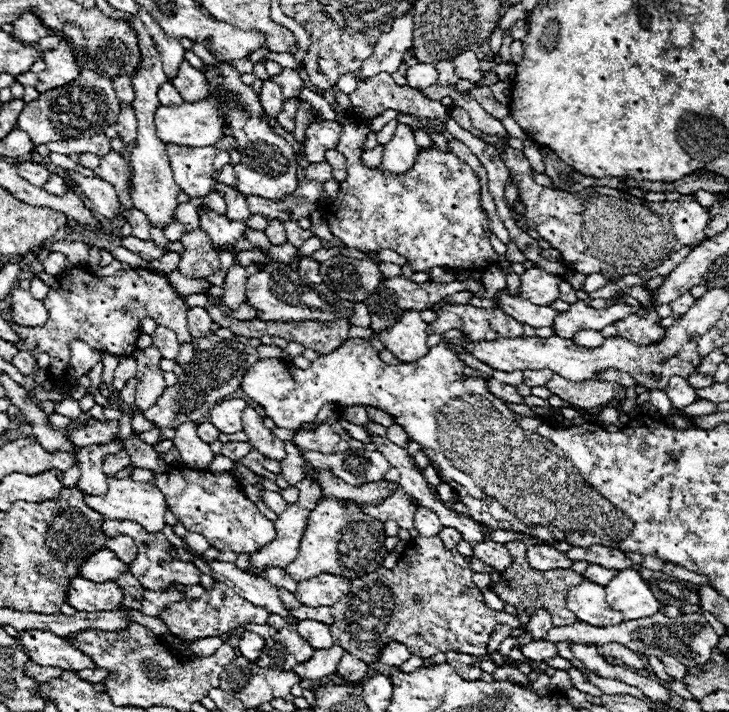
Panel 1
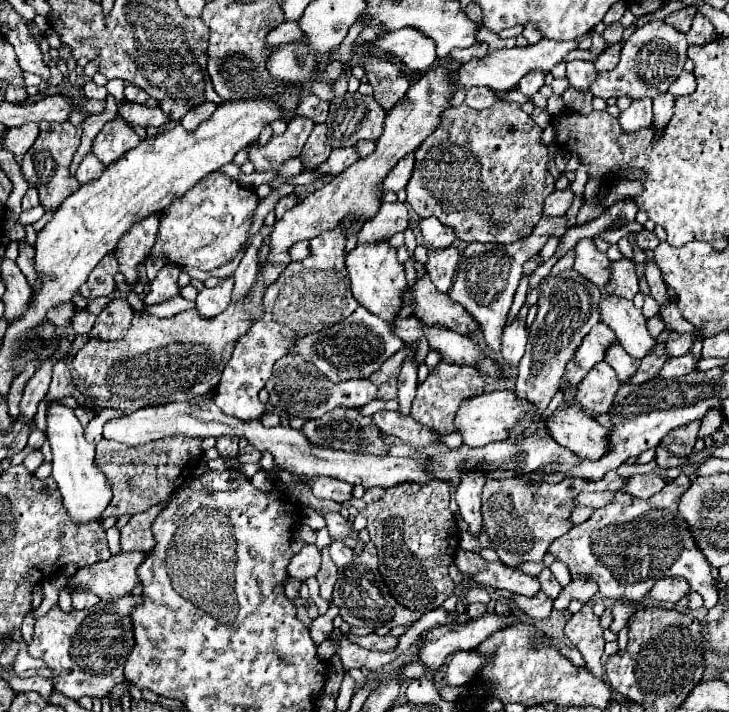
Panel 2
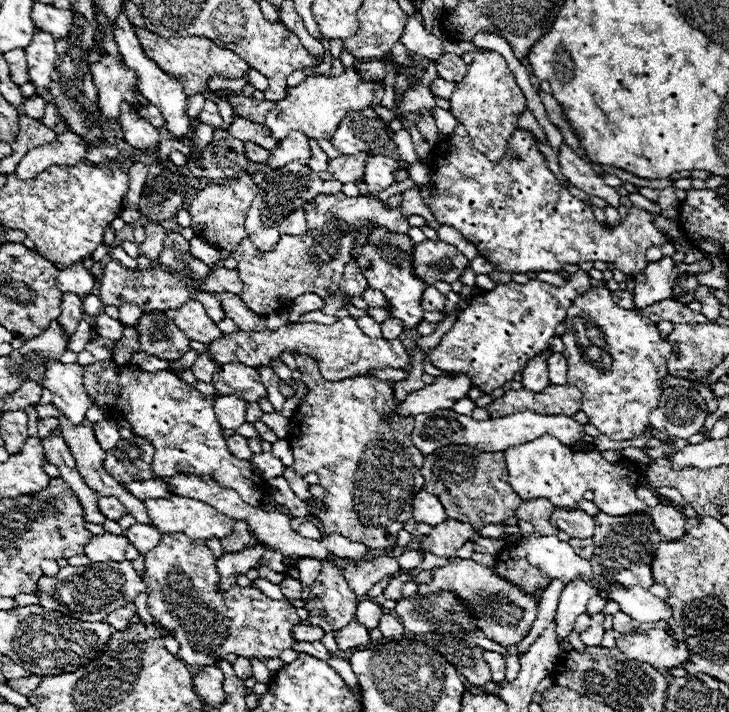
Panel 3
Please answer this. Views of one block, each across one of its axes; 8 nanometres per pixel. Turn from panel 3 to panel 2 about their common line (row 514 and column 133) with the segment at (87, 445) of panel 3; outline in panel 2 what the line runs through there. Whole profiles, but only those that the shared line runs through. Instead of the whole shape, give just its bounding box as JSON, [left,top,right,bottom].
[92,118,140,166]

